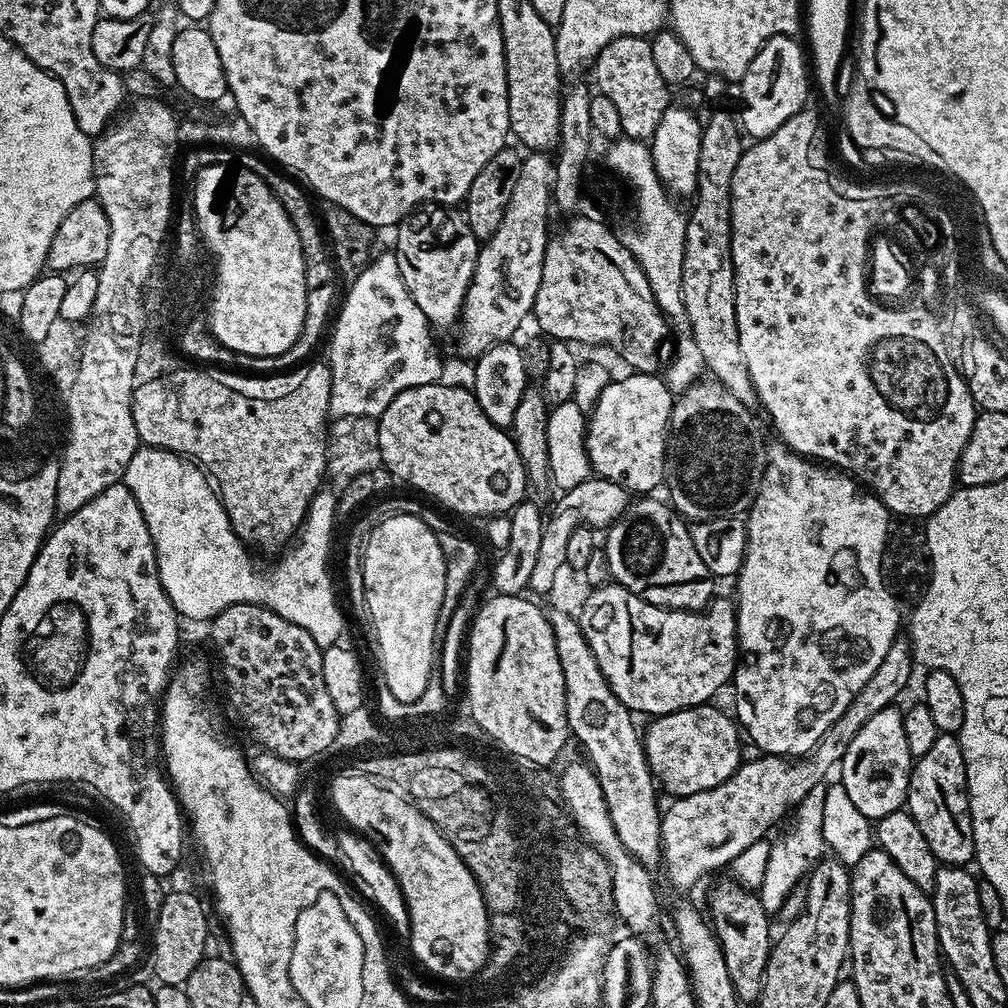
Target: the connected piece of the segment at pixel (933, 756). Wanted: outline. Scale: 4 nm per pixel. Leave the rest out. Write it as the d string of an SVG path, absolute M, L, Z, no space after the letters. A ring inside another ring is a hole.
M942 734L934 742L934 746L930 746L930 750L926 750L924 756L919 757L912 765L912 776L908 779L908 798L906 801L906 810L914 818L914 822L918 822L918 830L922 830L926 842L930 842L930 850L934 850L937 861L944 866L968 866L973 863L976 847L974 846L974 834L972 833L972 816L968 813L968 779L966 778L966 766L964 765L964 755L960 749L959 739L952 734Z

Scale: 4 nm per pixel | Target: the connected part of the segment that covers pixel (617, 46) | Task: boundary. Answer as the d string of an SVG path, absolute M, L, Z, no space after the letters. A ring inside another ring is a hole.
M623 36L611 40L596 59L594 73L599 95L610 98L622 118L623 135L629 140L641 142L651 141L654 130L658 130L658 122L662 122L662 114L673 103L670 85L658 74L658 66L654 63L654 50L651 39L643 36Z

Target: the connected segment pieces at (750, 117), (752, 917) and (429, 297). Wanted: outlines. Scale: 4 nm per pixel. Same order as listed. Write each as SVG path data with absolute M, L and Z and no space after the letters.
M775 36L770 38L758 50L758 54L754 54L754 62L750 62L750 66L746 70L743 80L739 81L740 96L744 99L744 105L738 111L738 120L742 125L743 131L752 138L763 138L769 136L774 130L778 130L778 126L782 126L782 122L786 122L795 113L805 107L808 96L808 68L810 72L810 64L804 61L804 52L796 45L797 41L790 36Z
M728 878L718 883L711 892L706 912L716 941L726 958L726 970L736 991L736 999L744 1006L755 1005L762 990L766 962L774 943L774 932L768 929L769 909L760 901L757 893Z
M424 206L404 217L395 232L396 245L394 245L394 251L398 270L410 298L414 298L414 302L418 302L418 310L422 310L422 314L426 314L428 323L433 329L455 329L460 319L460 311L464 309L466 290L472 281L474 266L481 245L481 241L477 240L474 230L470 230L470 222L467 216L456 206Z

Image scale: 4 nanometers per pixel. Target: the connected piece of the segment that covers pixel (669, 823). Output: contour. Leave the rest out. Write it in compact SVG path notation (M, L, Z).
M898 638L886 650L882 666L870 674L866 686L854 694L850 706L822 734L815 748L806 756L785 758L761 754L756 760L744 760L726 782L698 794L681 796L663 809L660 817L660 855L664 876L684 892L692 888L707 872L715 868L727 869L742 850L755 840L765 839L767 833L783 818L788 808L793 809L818 783L829 779L828 771L835 769L844 759L854 734L878 714L878 710L893 707L904 687L912 680L914 657L912 645L907 639Z

